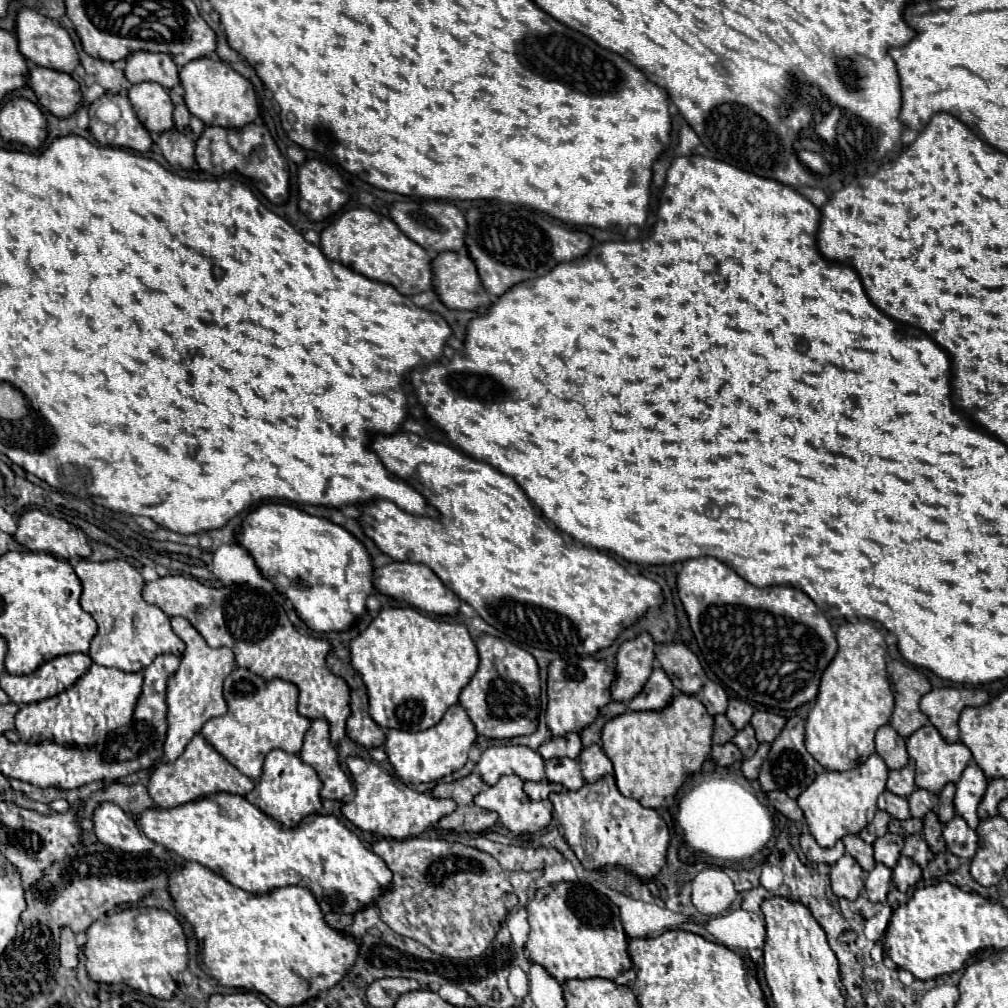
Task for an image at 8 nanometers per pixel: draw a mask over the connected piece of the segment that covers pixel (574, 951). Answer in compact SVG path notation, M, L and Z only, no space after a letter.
M555 883L539 889L533 899L527 903L529 913L529 941L527 951L531 961L543 965L559 983L567 979L591 979L591 977L603 977L603 979L615 979L619 973L627 971L631 967L631 957L627 953L629 937L621 925L619 919L619 907L597 889L583 885L583 883Z

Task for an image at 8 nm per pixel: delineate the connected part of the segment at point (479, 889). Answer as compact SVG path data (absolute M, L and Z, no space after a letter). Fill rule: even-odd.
M413 837L403 841L397 839L373 841L373 853L379 855L393 873L389 889L385 889L377 897L377 909L381 919L395 933L411 937L443 957L471 959L481 955L495 939L495 933L499 931L507 913L517 905L517 895L513 893L511 883L505 879L499 863L489 853L483 853L479 849L461 843L449 843L443 839Z

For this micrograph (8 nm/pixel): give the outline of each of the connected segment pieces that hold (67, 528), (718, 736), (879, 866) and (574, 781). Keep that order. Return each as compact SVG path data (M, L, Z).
M29 509L19 517L13 539L29 551L47 551L61 559L87 557L91 553L89 539L79 527L39 509Z
M715 715L715 733L713 733L713 743L727 743L735 737L737 729L731 725L727 715Z
M875 863L875 867L865 875L865 893L871 901L883 903L887 899L891 885L891 869L883 863Z
M561 757L561 759L547 759L545 761L545 773L547 779L553 783L561 783L571 791L577 791L585 785L585 779L581 775L581 767L577 759Z

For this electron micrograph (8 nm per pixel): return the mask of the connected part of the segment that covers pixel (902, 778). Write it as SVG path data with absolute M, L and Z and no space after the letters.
M911 761L903 769L891 769L887 779L887 789L899 797L909 797L915 789L915 763Z

